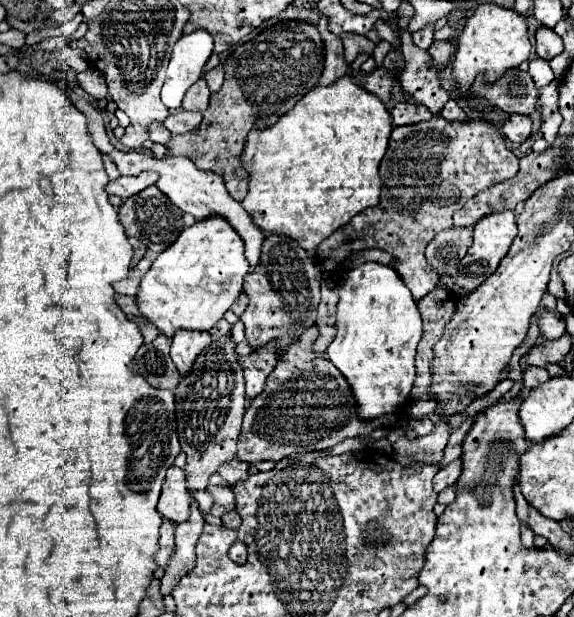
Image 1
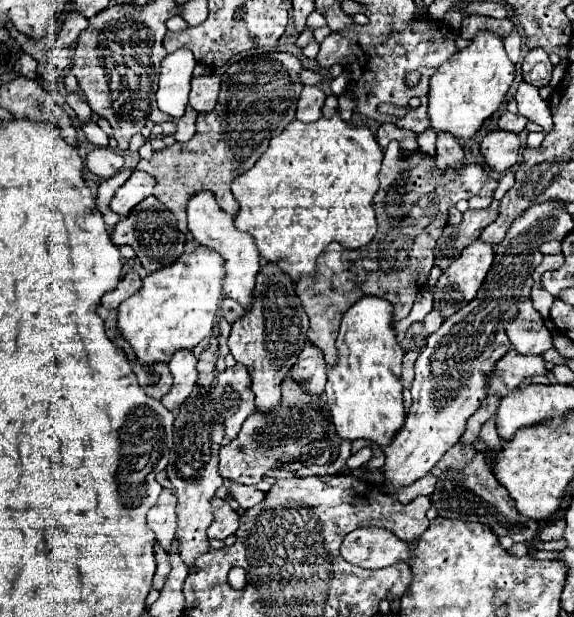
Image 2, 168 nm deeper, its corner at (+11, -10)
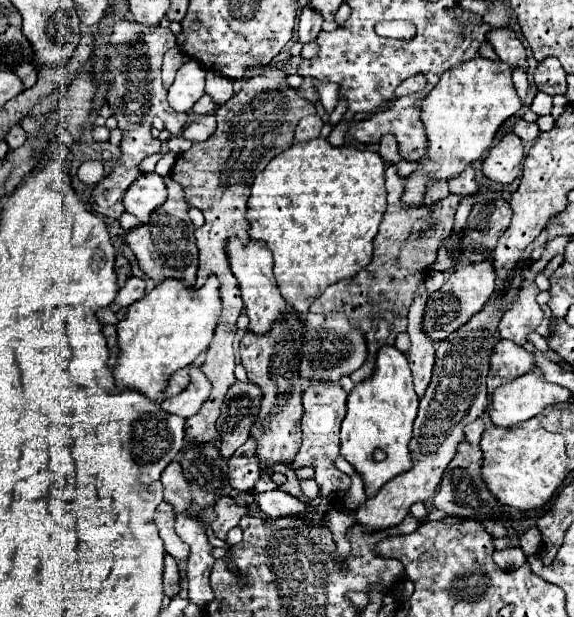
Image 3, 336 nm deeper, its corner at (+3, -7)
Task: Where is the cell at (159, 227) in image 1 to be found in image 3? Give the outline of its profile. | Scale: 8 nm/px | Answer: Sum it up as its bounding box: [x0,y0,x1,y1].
[127,175,197,287]

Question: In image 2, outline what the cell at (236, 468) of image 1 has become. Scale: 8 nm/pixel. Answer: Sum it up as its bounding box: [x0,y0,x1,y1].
[227,482,265,508]

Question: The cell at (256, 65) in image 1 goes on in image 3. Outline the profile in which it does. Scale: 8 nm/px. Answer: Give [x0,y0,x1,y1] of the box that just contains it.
[171,67,315,447]

